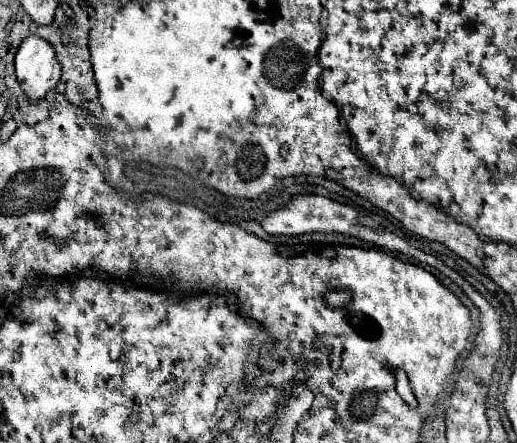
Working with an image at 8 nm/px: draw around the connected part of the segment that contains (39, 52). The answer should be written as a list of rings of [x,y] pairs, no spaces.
[[[28,35],[16,53],[16,77],[28,101],[38,103],[44,99],[44,95],[58,85],[60,73],[62,67],[52,45],[40,37]]]

